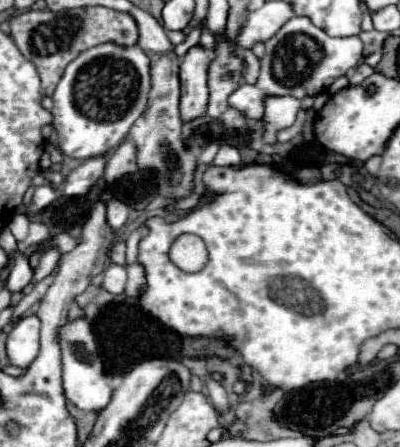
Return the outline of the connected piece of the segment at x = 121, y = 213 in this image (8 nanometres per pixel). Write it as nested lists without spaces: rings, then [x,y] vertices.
[[[114,199],[108,203],[108,209],[106,209],[106,223],[110,225],[112,231],[118,231],[128,219],[128,207],[126,203]]]

